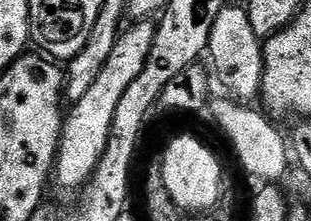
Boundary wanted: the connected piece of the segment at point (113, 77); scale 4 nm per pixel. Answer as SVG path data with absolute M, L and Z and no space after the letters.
M139 19L131 30L120 32L117 47L109 55L109 63L105 63L101 75L93 82L93 87L81 95L81 99L70 106L63 126L63 138L59 141L59 155L55 158L53 170L54 184L63 189L78 190L84 183L90 182L91 174L99 163L99 157L105 151L107 140L111 134L113 115L117 115L117 103L121 103L121 95L132 85L133 79L141 75L141 70L149 59L149 51L153 47L156 22L151 19Z

